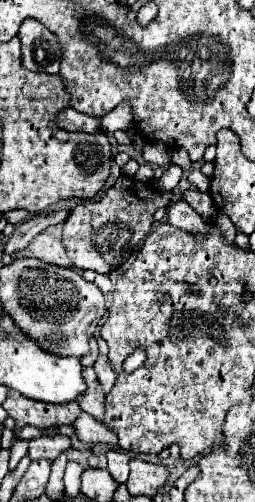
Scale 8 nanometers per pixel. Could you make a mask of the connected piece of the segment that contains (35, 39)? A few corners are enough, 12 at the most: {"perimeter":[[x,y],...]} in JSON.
{"perimeter":[[25,18],[19,40],[25,68],[59,74],[55,36],[33,18]]}

